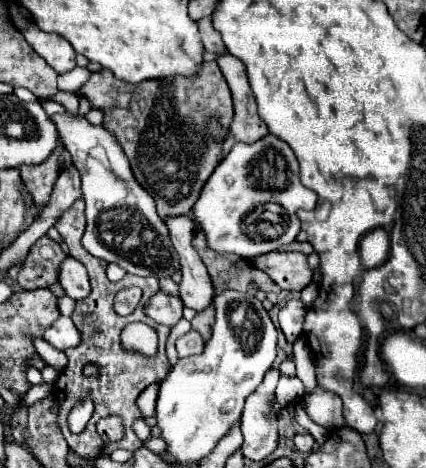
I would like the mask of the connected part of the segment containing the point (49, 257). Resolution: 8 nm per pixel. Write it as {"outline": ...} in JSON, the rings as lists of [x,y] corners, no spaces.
{"outline":[[[49,236],[39,238],[31,246],[31,250],[21,266],[21,272],[17,276],[19,286],[25,290],[35,290],[35,288],[55,284],[57,268],[63,260],[65,260],[65,252],[61,250],[61,246],[57,242],[53,242]]]}

